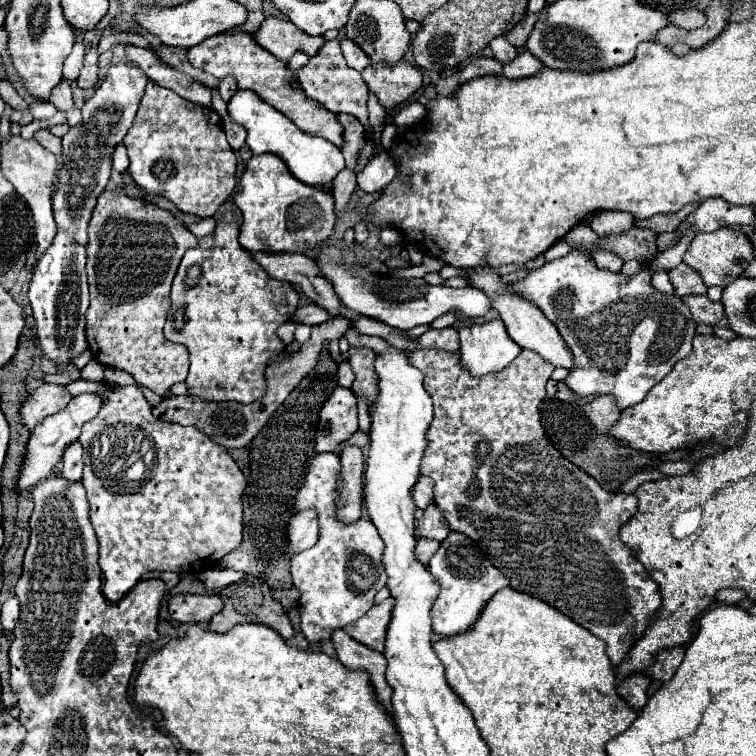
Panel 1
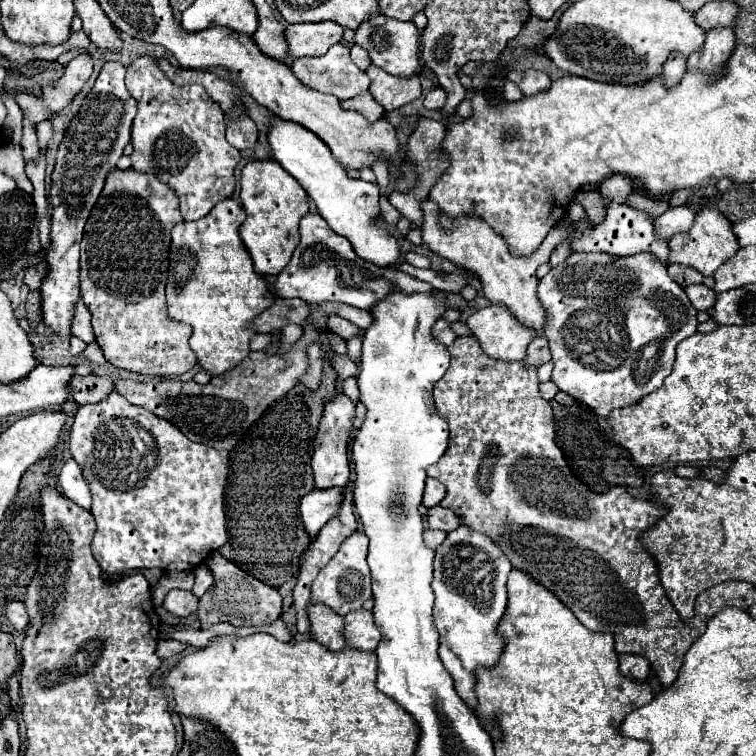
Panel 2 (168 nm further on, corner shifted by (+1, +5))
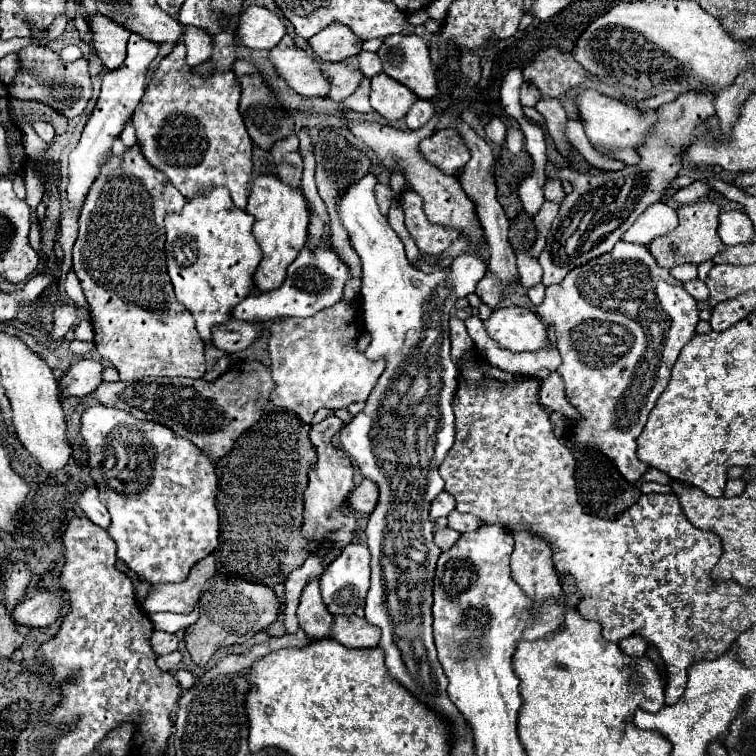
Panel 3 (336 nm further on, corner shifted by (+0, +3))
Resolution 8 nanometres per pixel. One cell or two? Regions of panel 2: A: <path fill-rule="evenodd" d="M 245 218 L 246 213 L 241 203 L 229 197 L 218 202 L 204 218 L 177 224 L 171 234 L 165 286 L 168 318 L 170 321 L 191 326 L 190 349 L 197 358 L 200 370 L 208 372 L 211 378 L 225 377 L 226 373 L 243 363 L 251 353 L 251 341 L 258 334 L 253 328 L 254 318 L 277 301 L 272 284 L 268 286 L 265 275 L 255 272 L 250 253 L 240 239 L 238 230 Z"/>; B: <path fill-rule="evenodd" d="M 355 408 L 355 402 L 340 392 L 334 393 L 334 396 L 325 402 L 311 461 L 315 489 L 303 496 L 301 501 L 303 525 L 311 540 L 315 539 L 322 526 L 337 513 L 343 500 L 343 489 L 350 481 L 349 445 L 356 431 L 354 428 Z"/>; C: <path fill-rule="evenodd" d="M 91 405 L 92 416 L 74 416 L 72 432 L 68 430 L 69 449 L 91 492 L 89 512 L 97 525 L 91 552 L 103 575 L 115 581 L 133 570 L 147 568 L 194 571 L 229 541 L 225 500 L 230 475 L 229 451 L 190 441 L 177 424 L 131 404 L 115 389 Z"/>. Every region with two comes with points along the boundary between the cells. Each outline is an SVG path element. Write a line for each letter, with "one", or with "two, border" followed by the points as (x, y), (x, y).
A: one
B: two, border (343, 488), (341, 486), (333, 486), (315, 489)
C: one

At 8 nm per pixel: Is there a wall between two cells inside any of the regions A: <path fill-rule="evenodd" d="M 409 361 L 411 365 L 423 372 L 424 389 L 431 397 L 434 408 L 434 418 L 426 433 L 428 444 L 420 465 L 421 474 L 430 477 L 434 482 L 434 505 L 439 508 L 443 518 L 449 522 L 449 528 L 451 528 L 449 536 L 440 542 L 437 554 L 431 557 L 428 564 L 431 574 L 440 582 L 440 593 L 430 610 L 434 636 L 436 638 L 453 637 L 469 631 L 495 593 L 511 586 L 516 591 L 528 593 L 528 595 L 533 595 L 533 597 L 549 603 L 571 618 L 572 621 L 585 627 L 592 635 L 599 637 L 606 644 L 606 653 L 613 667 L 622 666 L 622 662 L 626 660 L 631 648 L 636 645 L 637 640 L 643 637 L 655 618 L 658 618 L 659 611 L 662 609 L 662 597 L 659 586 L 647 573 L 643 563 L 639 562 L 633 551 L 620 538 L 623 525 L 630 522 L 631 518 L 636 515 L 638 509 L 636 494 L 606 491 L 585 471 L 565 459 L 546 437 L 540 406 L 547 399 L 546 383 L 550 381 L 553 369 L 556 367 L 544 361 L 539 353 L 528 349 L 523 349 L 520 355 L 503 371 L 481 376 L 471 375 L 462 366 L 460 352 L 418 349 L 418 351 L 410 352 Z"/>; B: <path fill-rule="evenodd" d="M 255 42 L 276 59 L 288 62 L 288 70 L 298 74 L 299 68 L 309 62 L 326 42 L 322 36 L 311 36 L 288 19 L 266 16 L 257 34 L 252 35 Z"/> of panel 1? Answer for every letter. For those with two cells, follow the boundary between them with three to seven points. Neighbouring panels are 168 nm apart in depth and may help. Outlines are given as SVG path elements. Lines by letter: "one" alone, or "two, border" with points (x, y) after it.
A: two, border (451, 531), (461, 532), (473, 540), (501, 571), (510, 585)
B: two, border (309, 57), (297, 51), (288, 59), (288, 62)

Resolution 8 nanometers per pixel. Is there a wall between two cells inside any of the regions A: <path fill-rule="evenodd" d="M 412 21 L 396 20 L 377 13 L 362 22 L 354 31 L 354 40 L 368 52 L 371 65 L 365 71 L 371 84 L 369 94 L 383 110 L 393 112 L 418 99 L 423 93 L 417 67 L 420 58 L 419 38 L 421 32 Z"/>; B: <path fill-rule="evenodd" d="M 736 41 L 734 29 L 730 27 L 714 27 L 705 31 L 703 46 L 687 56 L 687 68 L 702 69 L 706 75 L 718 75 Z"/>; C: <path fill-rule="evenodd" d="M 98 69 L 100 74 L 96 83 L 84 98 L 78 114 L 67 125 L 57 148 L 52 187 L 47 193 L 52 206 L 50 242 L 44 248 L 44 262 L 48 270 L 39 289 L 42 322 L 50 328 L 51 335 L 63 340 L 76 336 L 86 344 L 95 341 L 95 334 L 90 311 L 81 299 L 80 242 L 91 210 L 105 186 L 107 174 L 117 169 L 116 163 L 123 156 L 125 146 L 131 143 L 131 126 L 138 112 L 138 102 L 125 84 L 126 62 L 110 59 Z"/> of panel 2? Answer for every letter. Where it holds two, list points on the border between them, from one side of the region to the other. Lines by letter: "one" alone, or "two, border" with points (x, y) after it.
A: two, border (371, 65), (381, 67), (390, 74), (395, 75), (417, 74)
B: one
C: two, border (80, 298), (75, 304), (75, 310), (71, 319), (70, 330), (73, 335)

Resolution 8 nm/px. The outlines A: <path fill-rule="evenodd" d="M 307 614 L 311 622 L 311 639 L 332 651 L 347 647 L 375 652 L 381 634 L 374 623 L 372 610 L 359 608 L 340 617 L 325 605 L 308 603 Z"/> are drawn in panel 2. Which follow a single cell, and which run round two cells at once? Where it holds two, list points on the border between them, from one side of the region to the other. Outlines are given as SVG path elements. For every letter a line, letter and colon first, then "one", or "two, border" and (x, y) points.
A: two, border (343, 617), (343, 635), (348, 646)

